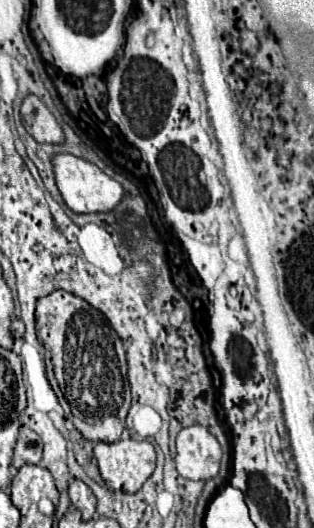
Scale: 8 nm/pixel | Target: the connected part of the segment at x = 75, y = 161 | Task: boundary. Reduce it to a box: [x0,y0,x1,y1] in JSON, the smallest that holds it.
[54,153,124,213]

